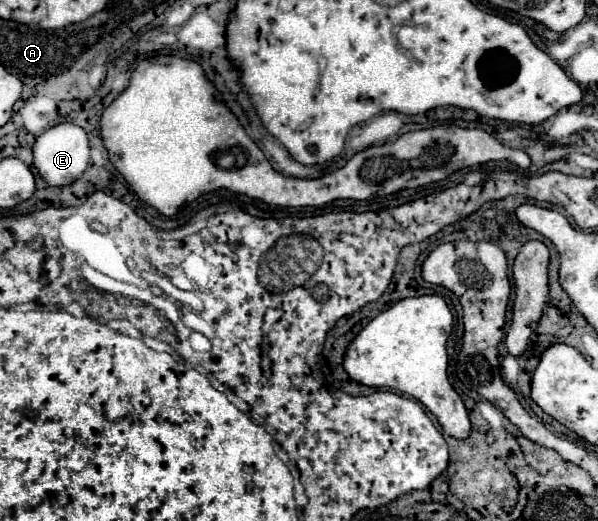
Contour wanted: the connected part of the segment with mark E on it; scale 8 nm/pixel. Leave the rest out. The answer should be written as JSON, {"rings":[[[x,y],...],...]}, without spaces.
{"rings":[[[60,123],[38,135],[34,143],[34,167],[40,177],[52,187],[64,187],[76,181],[90,161],[90,145],[86,131],[74,123]]]}

